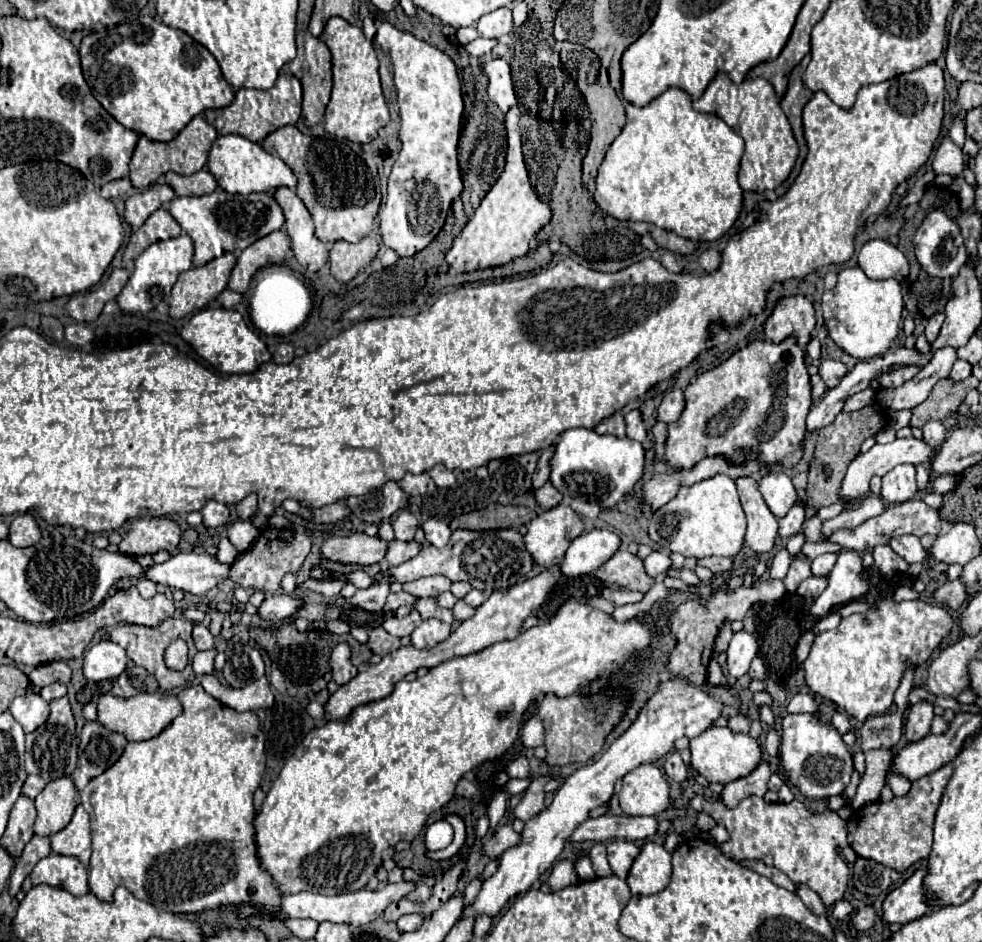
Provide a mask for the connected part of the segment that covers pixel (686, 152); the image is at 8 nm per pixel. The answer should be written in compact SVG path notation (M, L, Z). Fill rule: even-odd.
M668 88L648 106L638 108L626 102L626 126L612 142L596 176L594 202L616 220L650 222L694 242L722 238L742 210L742 188L738 184L744 140L714 114L700 114L692 108L690 96L680 88Z

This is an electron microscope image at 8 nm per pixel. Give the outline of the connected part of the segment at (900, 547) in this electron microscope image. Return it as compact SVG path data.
M900 536L890 542L890 548L900 554L908 564L914 562L928 562L928 554L924 552L918 536Z

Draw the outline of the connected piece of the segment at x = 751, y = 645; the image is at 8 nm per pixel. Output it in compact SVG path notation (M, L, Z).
M736 632L730 640L730 646L726 650L728 654L728 662L726 662L726 668L728 672L734 676L734 678L740 678L748 672L750 668L750 662L752 658L756 656L758 652L758 644L756 644L756 638L748 632Z

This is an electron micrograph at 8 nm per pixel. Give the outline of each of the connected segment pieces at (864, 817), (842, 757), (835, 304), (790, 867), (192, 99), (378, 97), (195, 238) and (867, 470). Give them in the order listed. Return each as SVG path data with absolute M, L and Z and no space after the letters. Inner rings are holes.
M950 762L940 770L914 780L906 796L892 798L890 802L874 802L852 812L848 820L848 842L852 850L862 858L872 858L898 872L904 872L914 862L928 858L932 850L934 816L952 772L954 764Z
M786 714L782 720L782 744L780 758L788 780L798 786L806 798L826 800L830 796L842 794L854 772L852 754L844 746L838 730L812 714Z
M846 268L838 274L838 284L832 290L824 290L822 294L822 312L824 312L824 324L828 330L828 336L850 356L866 360L884 354L890 344L896 340L900 332L900 320L902 320L902 284L898 280L870 280L862 268Z
M696 796L690 800L690 808L710 814L718 824L730 832L730 842L722 844L722 852L732 860L762 860L768 866L782 870L792 882L808 884L826 906L832 906L842 898L848 888L850 872L848 864L840 856L838 844L846 844L846 820L838 812L826 810L820 814L810 812L800 800L790 804L768 804L758 796L744 798L736 808L726 808L716 798Z
M138 16L132 22L92 32L82 38L78 50L84 78L104 110L122 126L156 142L172 140L196 114L208 108L226 108L234 100L234 90L224 80L216 58L186 32L170 28L152 16Z
M330 18L320 34L320 40L332 54L332 98L326 106L324 128L326 132L355 143L372 142L378 136L378 128L390 120L386 100L382 96L378 78L378 58L374 46L366 40L358 26L348 24L344 18Z
M222 188L206 196L190 196L190 198L174 198L170 200L170 214L182 226L182 230L194 242L194 266L204 266L212 258L224 252L240 252L252 242L268 236L274 230L284 226L284 214L278 202L270 192L254 192L254 194L228 194Z
M914 436L910 438L898 438L890 444L874 444L866 454L858 454L848 470L846 470L846 476L842 480L842 486L840 486L840 500L844 500L844 506L850 506L854 502L858 502L860 498L864 498L868 494L868 484L870 484L870 478L872 476L884 476L886 472L890 472L894 466L898 464L922 464L922 462L928 462L932 456L932 450L926 446L924 440L916 440Z

